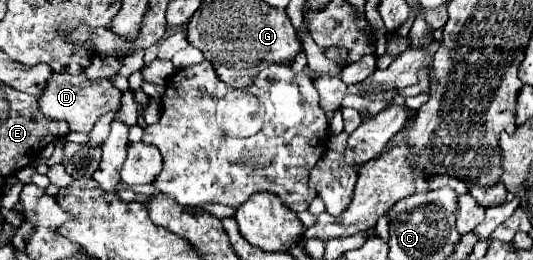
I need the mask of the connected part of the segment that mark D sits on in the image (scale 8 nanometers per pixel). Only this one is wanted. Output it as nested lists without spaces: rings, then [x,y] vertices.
[[[53,72],[53,76],[49,78],[49,84],[43,88],[43,92],[39,94],[39,110],[49,118],[49,120],[65,120],[69,124],[69,128],[73,132],[91,132],[91,128],[95,126],[95,122],[109,110],[117,110],[121,106],[119,102],[121,92],[109,82],[109,80],[89,80],[83,72],[73,76],[73,74],[57,74]]]

